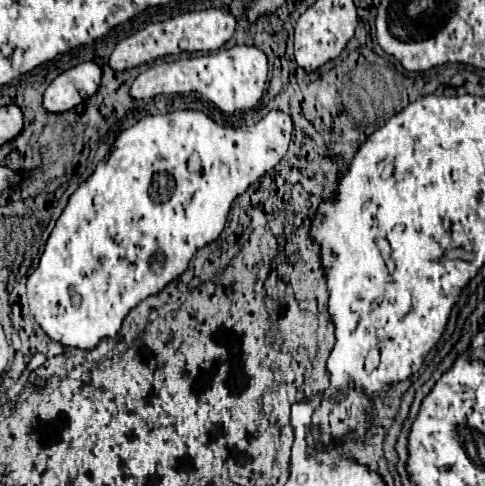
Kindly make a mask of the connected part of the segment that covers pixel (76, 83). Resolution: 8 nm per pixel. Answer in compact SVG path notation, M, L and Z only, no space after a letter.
M82 62L66 72L62 72L44 92L44 108L48 112L66 112L100 88L102 68L96 62Z

